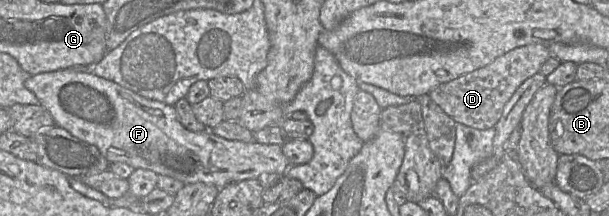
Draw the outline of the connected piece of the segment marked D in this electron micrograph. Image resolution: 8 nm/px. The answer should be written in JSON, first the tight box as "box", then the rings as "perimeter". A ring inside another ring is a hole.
{"box":[429,44,550,130],"perimeter":[[[542,44],[518,47],[484,67],[440,84],[430,91],[429,96],[456,123],[481,130],[489,129],[496,126],[505,105],[520,85],[538,73],[550,56],[549,47]]]}

